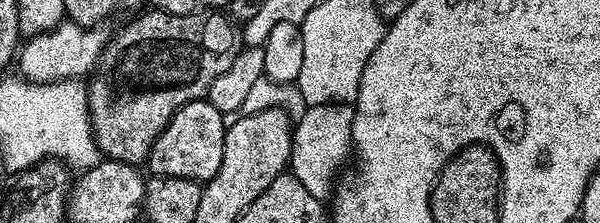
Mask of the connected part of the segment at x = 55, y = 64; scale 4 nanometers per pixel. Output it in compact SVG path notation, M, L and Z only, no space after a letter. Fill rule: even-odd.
M62 22L49 32L27 37L18 52L19 75L26 80L51 82L54 80L80 80L95 72L100 55L110 39L107 27L83 28L81 24Z

